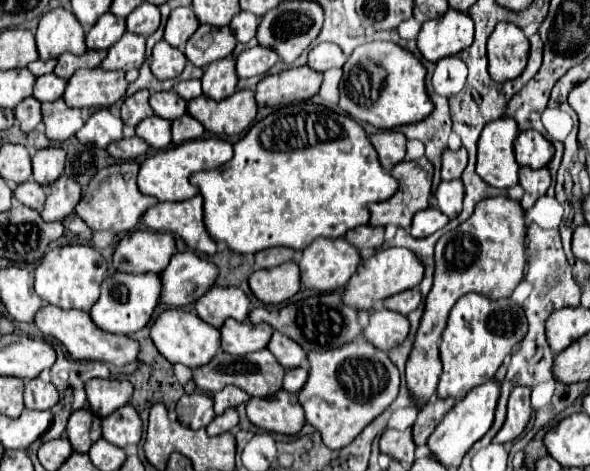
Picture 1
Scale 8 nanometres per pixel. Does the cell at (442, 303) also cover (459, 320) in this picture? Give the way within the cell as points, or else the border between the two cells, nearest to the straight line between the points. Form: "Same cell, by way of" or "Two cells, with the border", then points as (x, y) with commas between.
Two cells, with the border (442, 372), (440, 342), (454, 304), (462, 296), (470, 292), (482, 294), (482, 296), (490, 300), (509, 297)

